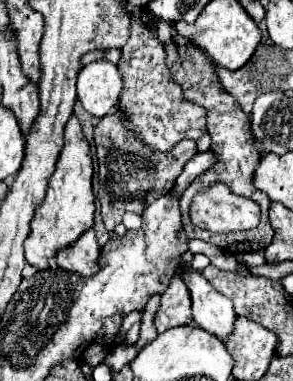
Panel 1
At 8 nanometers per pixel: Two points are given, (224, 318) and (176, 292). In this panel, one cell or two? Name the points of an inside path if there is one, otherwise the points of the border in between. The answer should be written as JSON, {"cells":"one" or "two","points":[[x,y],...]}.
{"cells":"two","points":[[177,273],[179,273],[179,275],[182,277],[184,284],[190,291],[191,315],[193,317],[193,323]]}

